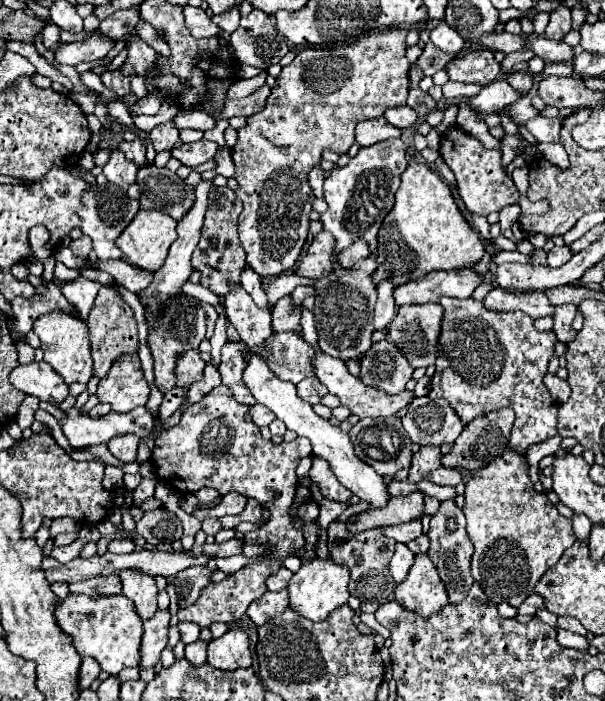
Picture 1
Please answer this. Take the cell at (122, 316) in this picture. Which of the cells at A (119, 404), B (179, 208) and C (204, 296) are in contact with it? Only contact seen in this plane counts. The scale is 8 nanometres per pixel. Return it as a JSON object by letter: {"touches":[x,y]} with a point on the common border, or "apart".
{"A":{"touches":[114,363]},"B":"apart","C":"apart"}

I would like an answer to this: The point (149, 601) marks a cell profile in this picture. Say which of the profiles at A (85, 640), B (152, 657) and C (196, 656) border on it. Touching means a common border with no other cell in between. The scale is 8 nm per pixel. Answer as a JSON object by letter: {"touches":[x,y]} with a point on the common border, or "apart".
{"A":{"touches":[134,606]},"B":{"touches":[152,615]},"C":"apart"}

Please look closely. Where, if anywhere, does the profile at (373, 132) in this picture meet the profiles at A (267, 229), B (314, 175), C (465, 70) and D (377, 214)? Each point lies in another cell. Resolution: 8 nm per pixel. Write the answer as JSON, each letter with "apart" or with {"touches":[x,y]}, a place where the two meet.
{"A":{"touches":[363,120]},"B":"apart","C":"apart","D":{"touches":[380,141]}}

